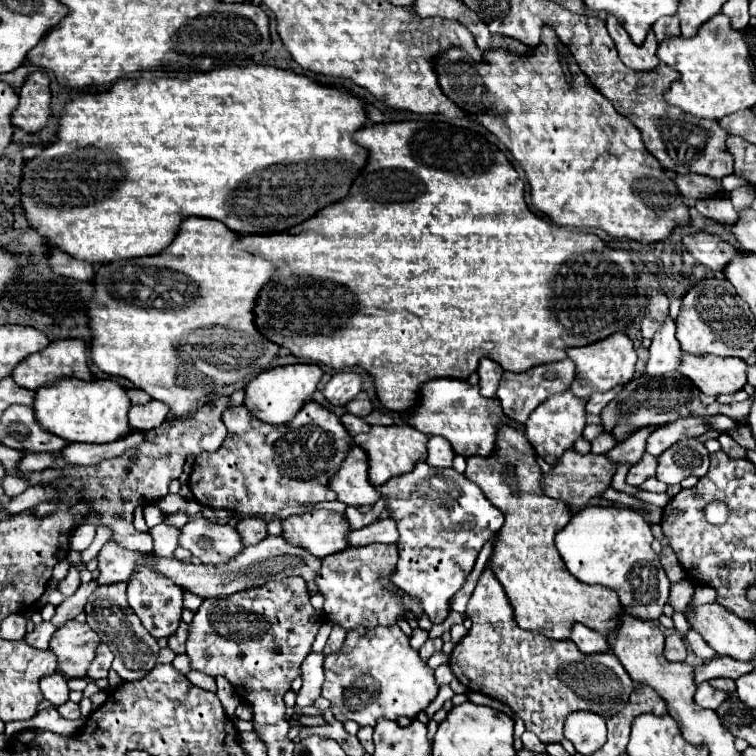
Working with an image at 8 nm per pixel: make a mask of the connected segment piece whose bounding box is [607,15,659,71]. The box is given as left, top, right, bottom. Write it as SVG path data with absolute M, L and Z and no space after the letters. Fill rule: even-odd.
M607 15L607 29L609 29L609 35L611 39L615 41L617 45L617 51L619 51L619 57L621 61L635 69L635 71L649 71L649 69L655 69L659 65L659 59L655 55L657 51L657 39L653 35L653 31L649 31L647 35L647 43L643 45L635 45L627 31L621 27L621 23L617 21L617 17L613 15Z

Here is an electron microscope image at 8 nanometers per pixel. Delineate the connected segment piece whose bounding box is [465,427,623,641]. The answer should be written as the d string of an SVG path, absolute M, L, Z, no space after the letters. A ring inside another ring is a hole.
M501 427L501 435L497 435L497 451L489 457L467 457L465 475L471 481L477 481L487 499L505 515L489 565L505 587L517 625L557 641L569 639L575 623L583 623L601 635L615 633L623 613L617 593L609 591L609 587L589 587L575 579L555 549L553 537L569 523L573 513L561 499L545 495L537 453L523 431Z

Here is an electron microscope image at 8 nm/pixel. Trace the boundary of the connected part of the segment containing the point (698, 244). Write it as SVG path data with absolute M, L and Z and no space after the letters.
M705 231L683 235L683 245L695 257L697 263L703 263L713 271L721 271L721 267L725 267L725 263L729 263L729 259L737 255L731 243L723 241L715 233L705 233Z

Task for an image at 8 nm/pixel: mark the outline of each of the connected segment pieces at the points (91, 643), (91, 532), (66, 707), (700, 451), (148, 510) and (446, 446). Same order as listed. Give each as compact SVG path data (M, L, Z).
M73 619L55 631L49 647L57 655L59 671L67 679L73 679L87 677L87 669L95 659L99 645L99 635L91 627L87 627L87 623Z
M85 523L85 525L77 527L77 529L71 533L71 537L69 537L71 550L81 552L83 549L87 549L89 543L93 541L93 537L95 537L95 527L93 527L91 523Z
M73 701L63 703L61 707L57 707L57 711L59 711L61 717L65 717L65 719L69 719L69 721L77 721L77 719L81 717L81 709L79 709L79 705L73 703Z
M685 439L669 447L657 461L659 461L657 479L667 485L673 485L673 483L681 483L687 475L703 477L709 467L709 453L705 445L699 443L697 439Z
M145 505L143 513L145 513L147 527L155 527L155 525L159 525L159 523L163 521L163 513L161 513L161 511L159 511L155 505Z
M429 437L427 449L429 449L427 463L431 467L451 467L455 451L445 437Z

